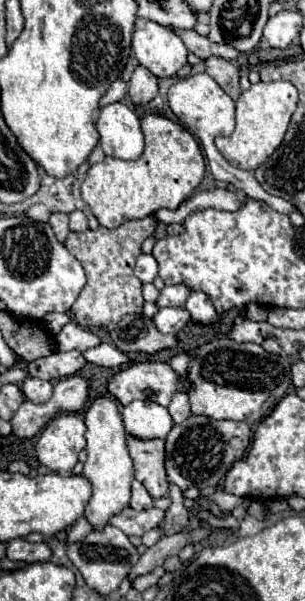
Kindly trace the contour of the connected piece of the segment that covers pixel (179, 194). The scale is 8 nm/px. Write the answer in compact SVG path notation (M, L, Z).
M147 114L141 120L141 130L145 136L145 150L137 160L127 162L127 160L117 160L117 158L107 156L103 162L93 164L89 168L89 172L81 184L83 200L93 210L99 224L105 228L117 228L127 220L145 218L161 208L167 208L167 210L179 208L179 204L191 196L191 192L201 184L201 180L205 176L205 158L199 150L199 144L181 124L177 124L165 116L159 116L159 114Z

